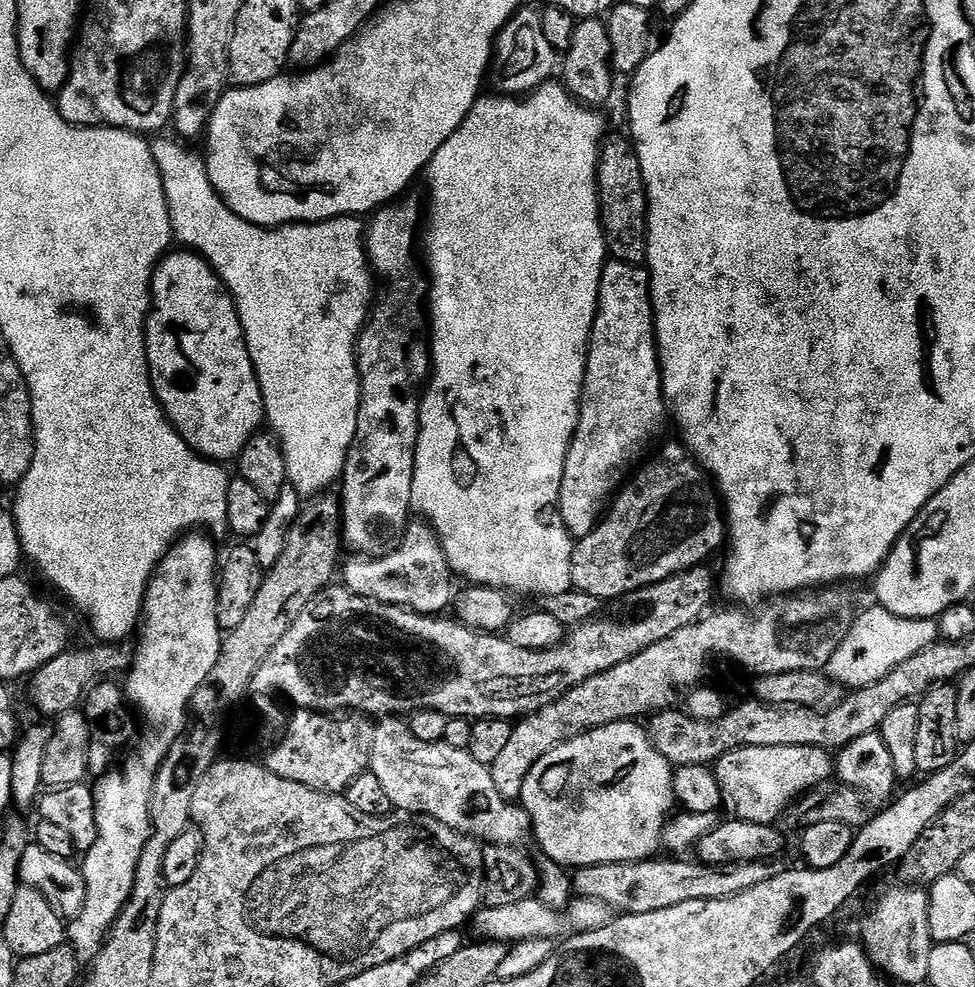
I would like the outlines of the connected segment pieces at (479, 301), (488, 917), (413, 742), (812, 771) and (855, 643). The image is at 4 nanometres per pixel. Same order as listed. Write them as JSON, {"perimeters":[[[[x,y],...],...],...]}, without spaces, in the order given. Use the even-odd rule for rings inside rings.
{"perimeters":[[[[560,82],[542,84],[527,98],[505,98],[500,94],[491,95],[492,96],[488,96],[488,94],[481,95],[475,106],[470,110],[468,117],[462,122],[462,126],[458,126],[458,130],[454,130],[454,134],[450,134],[450,138],[446,138],[446,142],[442,142],[438,154],[434,154],[434,158],[426,169],[426,177],[428,176],[428,200],[432,205],[430,205],[429,208],[427,205],[426,208],[426,232],[428,228],[428,237],[426,237],[425,240],[423,237],[422,248],[423,251],[424,248],[428,251],[428,264],[432,267],[432,280],[430,276],[430,300],[432,296],[432,308],[430,304],[430,379],[423,389],[422,399],[420,401],[420,433],[418,434],[418,442],[416,443],[412,502],[415,511],[419,513],[427,523],[431,524],[433,530],[436,532],[436,536],[442,542],[444,553],[446,554],[448,564],[452,568],[453,573],[460,575],[461,572],[461,574],[468,579],[465,581],[471,582],[472,584],[485,584],[491,588],[507,590],[509,593],[521,592],[524,596],[539,598],[573,591],[572,550],[574,547],[574,538],[568,533],[566,526],[562,522],[562,514],[560,513],[560,487],[562,486],[562,474],[566,466],[568,447],[574,438],[576,427],[578,426],[578,418],[580,417],[580,395],[584,389],[584,375],[586,374],[586,362],[588,361],[588,344],[592,340],[592,327],[596,321],[596,310],[600,307],[600,279],[604,273],[604,265],[606,263],[604,231],[600,225],[600,199],[598,198],[598,186],[596,185],[596,167],[600,161],[600,149],[604,142],[606,129],[604,129],[603,118],[596,113],[599,111],[597,111],[595,107],[581,104],[579,100],[575,100],[568,92],[568,89]]],[[[539,897],[523,899],[513,905],[500,907],[481,907],[470,921],[476,938],[481,941],[513,944],[518,941],[542,938],[558,942],[571,936],[588,933],[590,930],[601,929],[614,919],[614,909],[601,899],[575,897],[565,909],[546,906]]],[[[384,718],[376,724],[374,730],[374,746],[372,747],[372,763],[370,765],[370,771],[374,774],[374,778],[378,778],[378,783],[386,789],[387,796],[390,797],[393,809],[402,812],[415,812],[422,816],[432,816],[438,822],[442,822],[446,826],[450,826],[454,830],[463,832],[469,836],[475,836],[477,840],[483,842],[485,845],[489,844],[514,844],[517,846],[527,845],[527,840],[533,839],[534,833],[532,831],[532,819],[527,810],[519,803],[513,802],[511,799],[506,798],[505,793],[501,792],[500,788],[494,782],[492,777],[492,770],[489,765],[478,762],[478,758],[474,758],[468,753],[467,748],[455,748],[449,744],[443,742],[438,744],[431,744],[430,742],[422,742],[418,738],[414,738],[414,734],[410,730],[408,720],[404,718]]],[[[746,746],[722,754],[722,758],[714,765],[714,771],[718,786],[721,787],[723,807],[729,808],[732,811],[729,813],[735,819],[775,825],[776,819],[779,816],[781,819],[804,793],[833,779],[834,756],[829,749],[814,746]]],[[[871,606],[864,613],[857,615],[852,621],[852,629],[848,637],[840,643],[838,650],[826,665],[826,672],[833,681],[849,684],[849,689],[865,688],[886,675],[898,662],[906,662],[918,650],[926,650],[926,646],[935,644],[938,639],[936,620],[915,620],[902,618],[898,614],[890,614],[890,610],[879,606]]]]}

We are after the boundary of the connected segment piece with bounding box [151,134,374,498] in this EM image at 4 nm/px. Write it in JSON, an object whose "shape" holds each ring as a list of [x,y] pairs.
{"shape":[[[160,134],[151,141],[152,153],[160,167],[162,186],[166,190],[166,202],[170,210],[172,235],[180,240],[185,249],[195,250],[207,260],[208,265],[220,275],[221,282],[226,285],[242,322],[242,330],[246,338],[246,346],[250,354],[250,362],[256,371],[258,386],[264,395],[264,414],[266,424],[280,441],[281,450],[285,456],[285,466],[288,471],[287,481],[297,488],[302,498],[317,496],[319,492],[331,489],[344,475],[344,463],[348,451],[352,449],[352,439],[356,433],[356,411],[360,405],[360,375],[356,369],[356,341],[360,339],[360,331],[364,321],[370,315],[372,300],[372,280],[374,273],[368,262],[368,253],[362,239],[362,224],[355,216],[339,216],[333,220],[320,220],[316,224],[282,224],[279,228],[259,228],[256,224],[246,222],[246,218],[238,218],[230,206],[218,193],[208,177],[208,165],[205,157],[191,152],[179,139],[168,134]]]}

